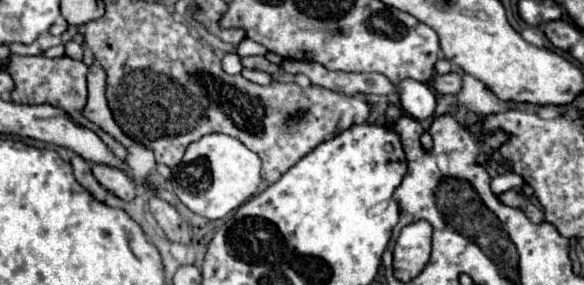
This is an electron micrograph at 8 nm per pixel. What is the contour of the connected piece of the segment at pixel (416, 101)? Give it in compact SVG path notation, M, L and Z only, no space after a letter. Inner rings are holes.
M414 80L400 82L398 92L400 92L400 104L406 114L414 116L416 120L422 120L434 114L436 96L432 94L430 88L422 86L422 82L414 82ZM424 112L430 112L430 114L424 114Z

